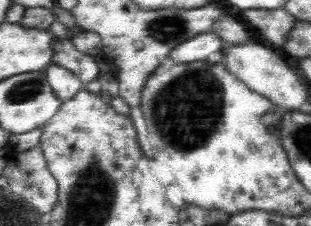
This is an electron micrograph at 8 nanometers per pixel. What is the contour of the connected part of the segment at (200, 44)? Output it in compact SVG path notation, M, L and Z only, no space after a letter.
M210 32L200 34L195 38L182 42L178 48L170 52L167 63L171 64L188 64L188 62L207 60L213 52L218 52L222 46L222 40L218 35Z

